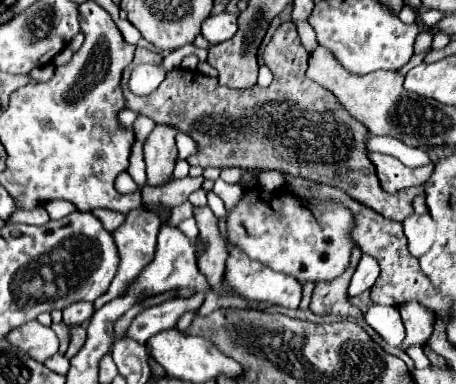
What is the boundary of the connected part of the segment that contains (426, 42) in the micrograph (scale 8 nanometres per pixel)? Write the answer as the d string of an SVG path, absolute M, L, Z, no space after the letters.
M422 32L422 34L416 38L414 54L426 54L426 52L430 50L430 44L432 44L432 34L430 34L430 32Z

